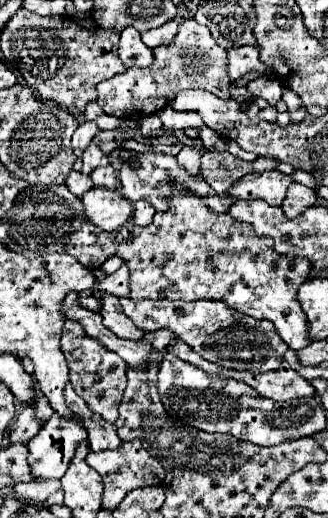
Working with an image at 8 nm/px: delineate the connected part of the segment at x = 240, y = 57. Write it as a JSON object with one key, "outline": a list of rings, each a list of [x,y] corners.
{"outline":[[[253,45],[245,47],[233,47],[227,51],[229,53],[229,77],[235,81],[243,77],[249,71],[259,71],[267,73],[267,65],[259,61],[259,49]]]}

